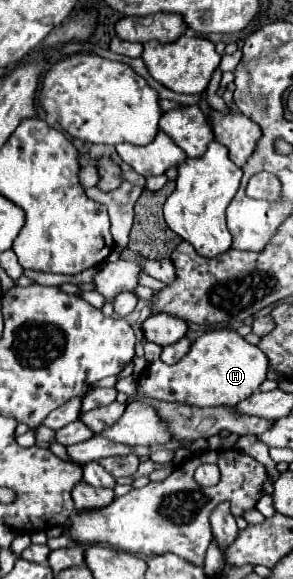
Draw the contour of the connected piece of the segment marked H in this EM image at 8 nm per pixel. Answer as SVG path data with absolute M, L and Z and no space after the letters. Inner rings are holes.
M212 330L200 336L190 352L176 364L168 366L162 360L150 362L140 376L140 392L158 400L176 400L198 408L232 406L252 396L266 380L268 358L258 346L246 342L234 330Z

